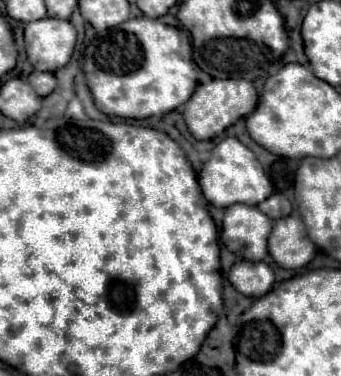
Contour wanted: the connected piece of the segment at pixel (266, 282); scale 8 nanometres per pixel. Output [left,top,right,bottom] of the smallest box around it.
[228,262,274,296]

